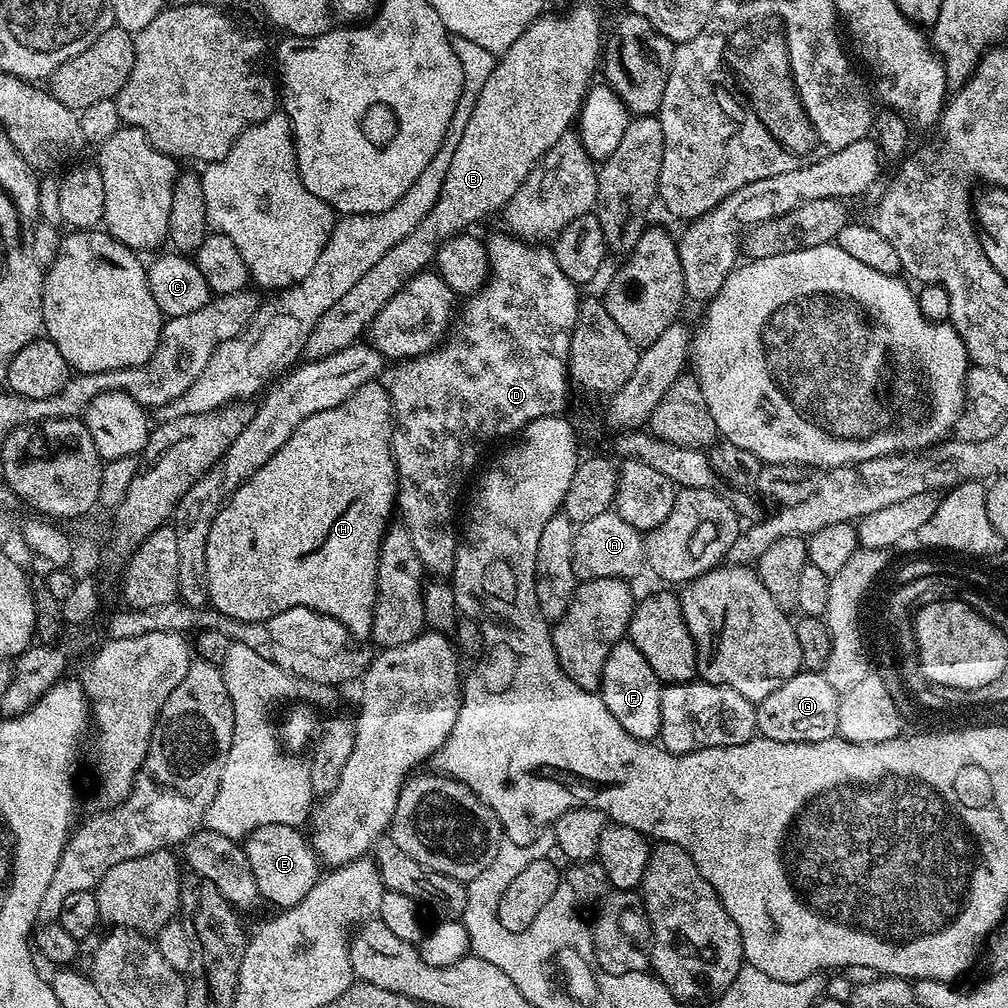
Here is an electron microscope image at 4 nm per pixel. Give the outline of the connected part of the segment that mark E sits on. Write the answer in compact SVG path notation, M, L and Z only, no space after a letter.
M271 824L258 826L242 841L246 858L254 870L261 897L265 901L277 904L275 907L280 910L293 908L295 904L302 902L302 898L310 893L322 875L321 865L316 853L312 851L309 837L305 833L303 836L302 833L300 828Z

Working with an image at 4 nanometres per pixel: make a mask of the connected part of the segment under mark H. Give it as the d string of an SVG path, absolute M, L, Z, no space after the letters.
M380 382L364 384L358 390L354 390L354 394L346 398L346 402L330 410L322 410L322 414L310 414L310 418L306 418L306 422L302 422L302 426L298 426L298 430L294 430L290 438L286 438L284 445L255 474L236 487L236 491L228 497L224 507L214 518L210 526L210 534L206 538L206 578L211 607L242 622L258 622L282 610L290 610L294 606L306 606L334 618L353 638L371 637L376 605L376 571L380 557L380 543L397 507L396 463L392 457L393 423L392 398L388 395L387 387Z

